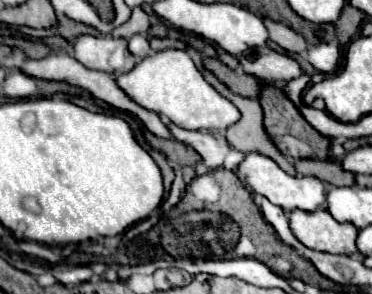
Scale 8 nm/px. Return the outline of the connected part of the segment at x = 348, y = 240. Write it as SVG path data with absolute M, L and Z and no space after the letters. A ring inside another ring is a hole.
M324 208L290 214L292 234L310 250L328 254L356 254L356 226L336 222Z

